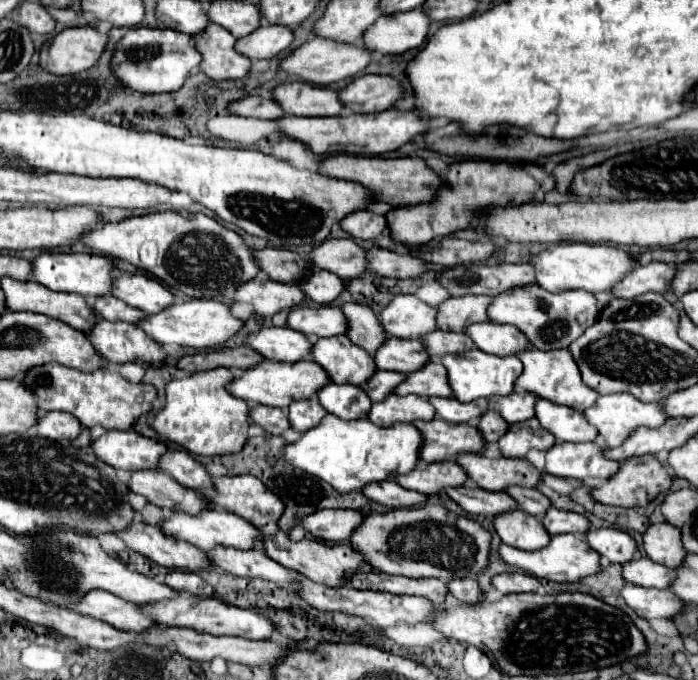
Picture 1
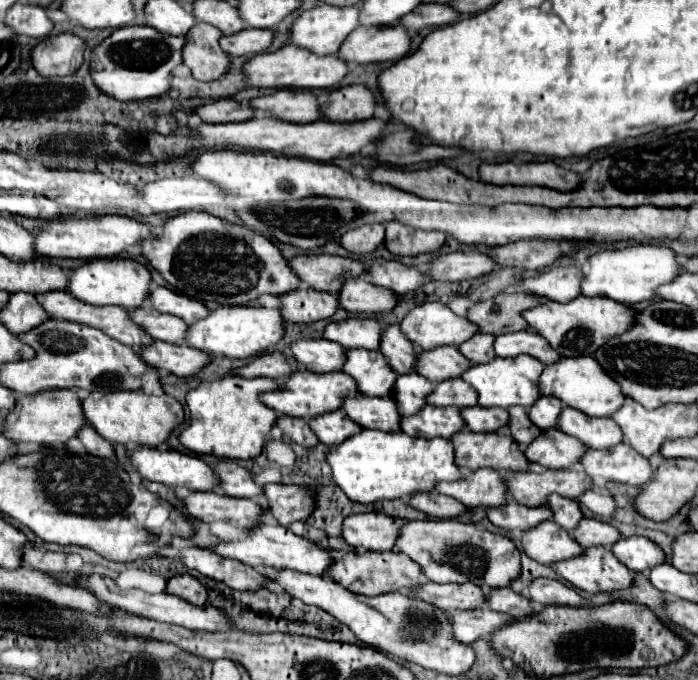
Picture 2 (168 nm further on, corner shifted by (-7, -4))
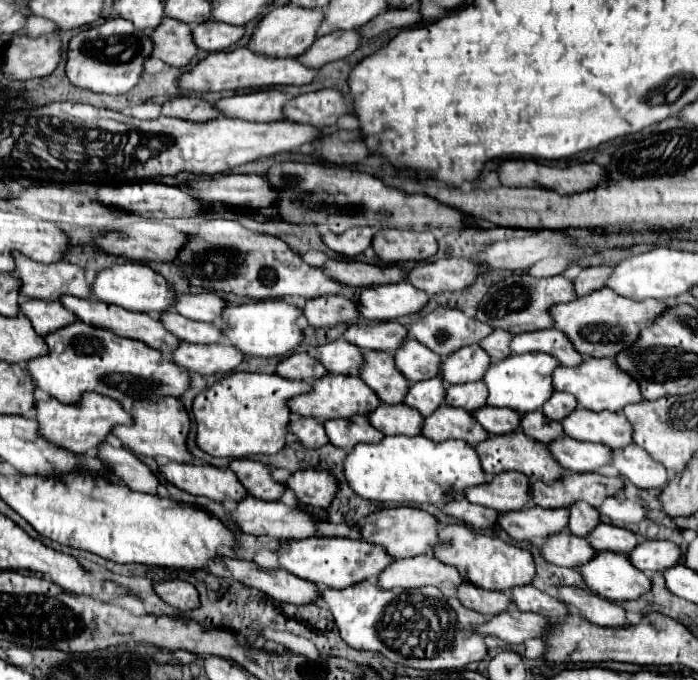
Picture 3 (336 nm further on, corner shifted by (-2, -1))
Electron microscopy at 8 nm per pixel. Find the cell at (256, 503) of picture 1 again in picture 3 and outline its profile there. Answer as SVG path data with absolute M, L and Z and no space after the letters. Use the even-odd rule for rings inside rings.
M297 471L285 481L289 489L297 493L297 499L305 507L321 507L327 509L339 491L339 481L329 471Z

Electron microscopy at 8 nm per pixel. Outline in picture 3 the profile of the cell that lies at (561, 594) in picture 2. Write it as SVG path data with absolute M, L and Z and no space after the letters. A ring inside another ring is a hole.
M557 587L557 597L561 601L567 601L569 607L581 609L589 623L595 623L601 627L629 625L625 609L605 597L599 597L597 593L585 591L581 587Z

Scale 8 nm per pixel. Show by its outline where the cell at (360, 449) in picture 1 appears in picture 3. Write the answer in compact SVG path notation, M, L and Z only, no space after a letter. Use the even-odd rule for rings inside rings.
M385 437L381 443L359 443L345 457L345 477L349 485L365 499L391 503L431 503L447 505L465 497L465 489L487 483L479 455L465 441L435 443L419 437Z

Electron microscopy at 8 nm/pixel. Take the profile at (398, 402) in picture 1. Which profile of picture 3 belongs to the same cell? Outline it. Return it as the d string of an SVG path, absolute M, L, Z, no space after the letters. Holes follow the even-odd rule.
M441 405L433 415L425 417L423 435L433 441L461 439L473 447L489 437L489 433L479 425L479 421L475 421L471 413L449 405Z

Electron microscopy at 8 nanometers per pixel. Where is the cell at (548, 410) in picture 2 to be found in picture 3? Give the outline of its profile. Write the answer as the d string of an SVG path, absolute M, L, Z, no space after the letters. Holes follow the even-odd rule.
M555 391L555 393L551 395L551 399L547 401L547 405L543 405L543 413L545 413L549 419L561 421L561 419L565 419L571 411L575 411L575 407L577 407L577 399L575 399L571 393Z

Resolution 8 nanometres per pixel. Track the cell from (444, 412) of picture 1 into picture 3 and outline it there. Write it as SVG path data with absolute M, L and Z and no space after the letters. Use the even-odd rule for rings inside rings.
M481 407L473 413L473 417L485 427L485 431L489 431L491 435L505 435L511 433L515 429L519 429L521 417L519 413L511 411L511 409L495 409L495 407Z

